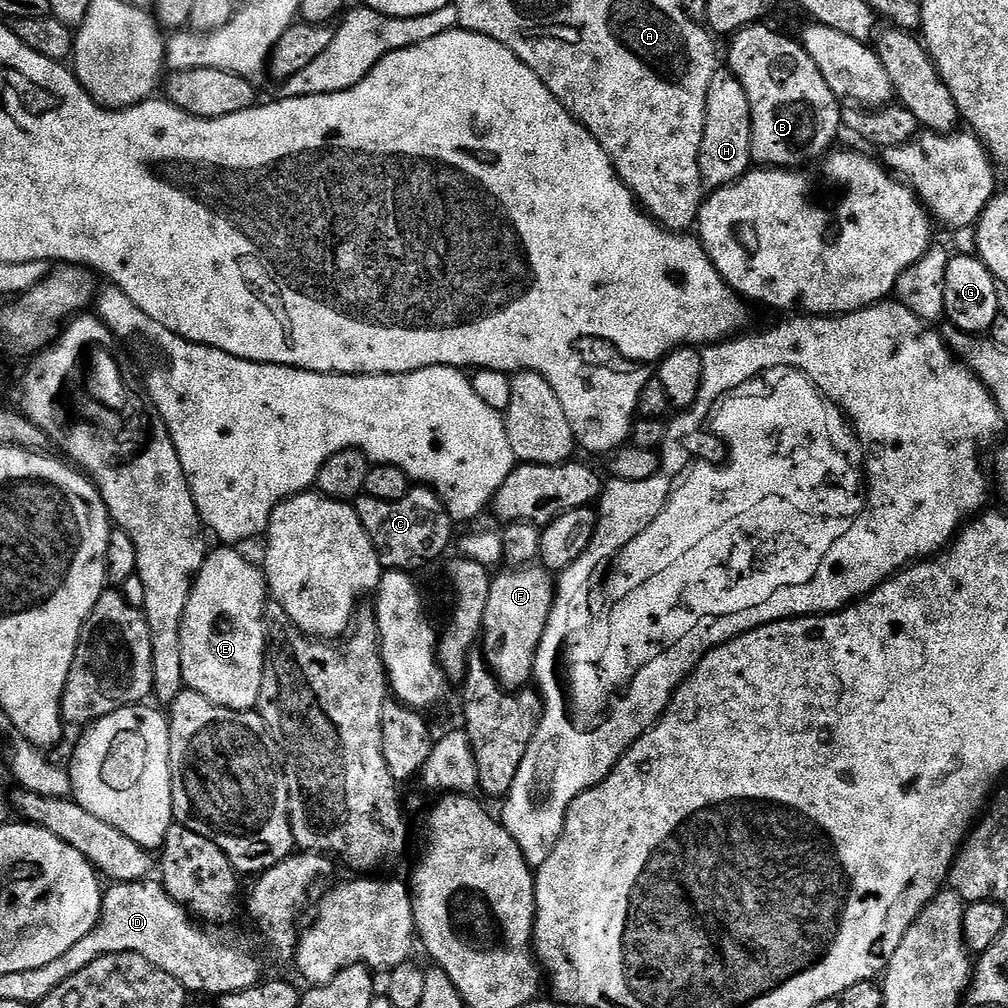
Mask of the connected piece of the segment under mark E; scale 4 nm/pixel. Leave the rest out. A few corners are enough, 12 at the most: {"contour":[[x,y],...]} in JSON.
{"contour":[[204,557],[180,623],[182,678],[219,708],[262,690],[268,582]]}

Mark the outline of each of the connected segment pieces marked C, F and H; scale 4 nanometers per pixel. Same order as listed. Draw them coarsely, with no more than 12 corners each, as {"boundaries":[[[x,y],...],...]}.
{"boundaries":[[[430,488],[354,507],[381,569],[415,573],[452,540]],[[553,573],[493,579],[482,655],[519,693],[534,676],[556,600]],[[731,70],[706,94],[700,147],[705,189],[753,167],[752,115]]]}

